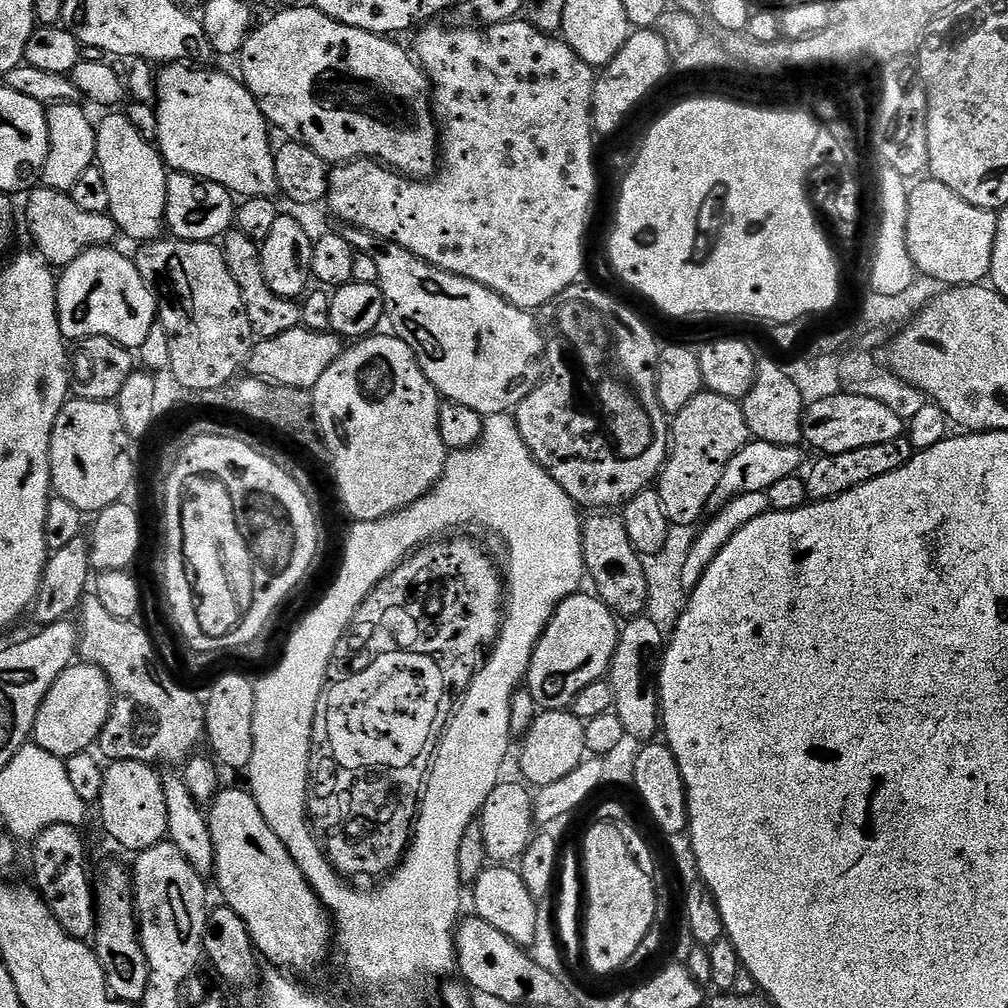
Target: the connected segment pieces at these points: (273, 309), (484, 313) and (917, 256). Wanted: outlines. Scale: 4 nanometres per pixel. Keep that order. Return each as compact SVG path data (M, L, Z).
M229 230L222 237L222 247L226 266L234 282L238 282L238 290L242 290L242 306L246 306L246 318L250 318L250 330L257 341L278 338L278 334L286 334L286 330L301 327L300 304L295 299L274 294L266 282L260 269L260 257L257 255L257 241L246 238L246 234Z
M345 227L342 235L346 242L350 242L352 249L366 254L378 268L384 315L386 324L392 327L389 328L391 335L410 346L420 369L445 401L470 406L470 410L485 418L498 417L511 413L520 405L522 398L526 398L526 394L535 390L542 379L546 336L542 328L540 332L541 325L529 309L514 306L509 300L494 294L494 290L478 282L470 282L470 278L435 268L402 246L364 232L361 228Z
M931 178L924 179L916 182L921 184L911 185L906 214L906 246L917 273L937 280L940 286L987 281L994 254L997 213L970 206L970 202L958 198L950 186L942 186L942 182Z

